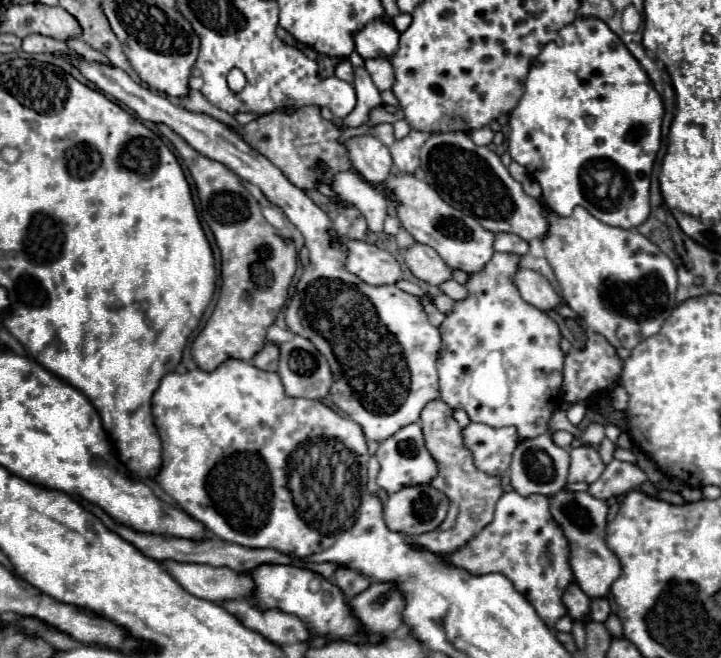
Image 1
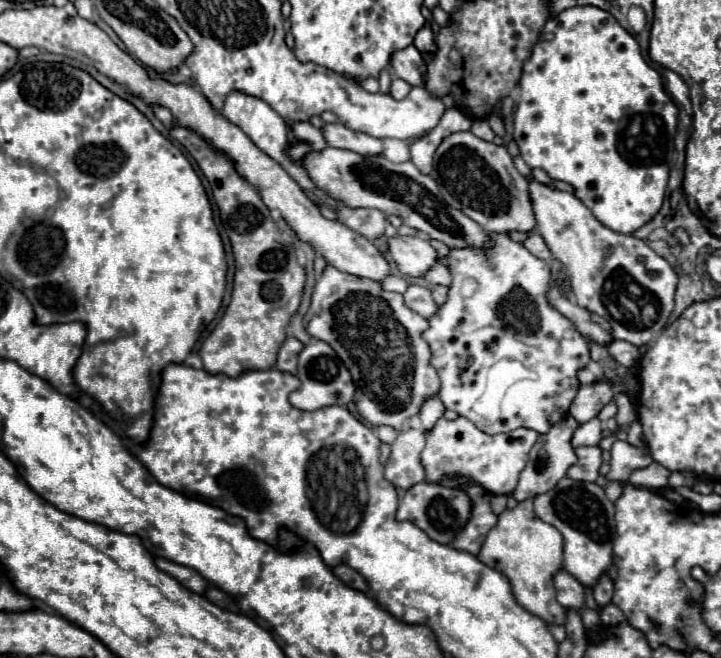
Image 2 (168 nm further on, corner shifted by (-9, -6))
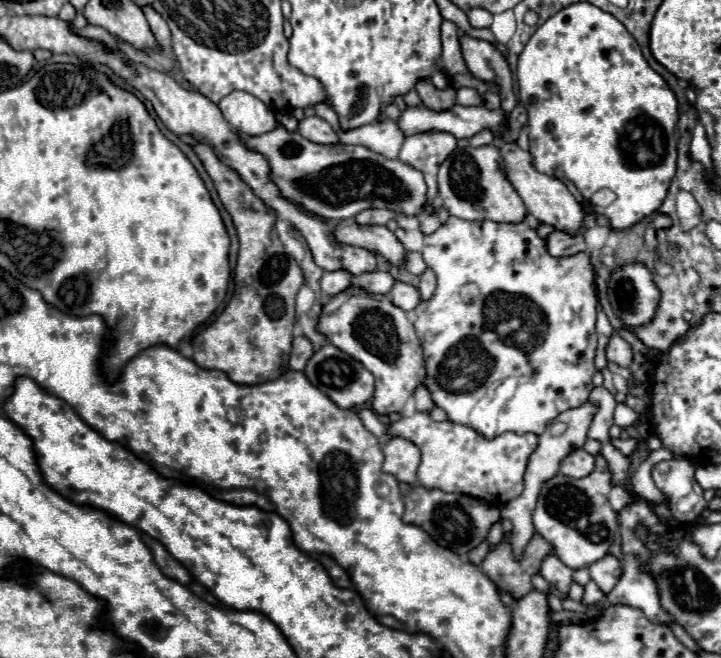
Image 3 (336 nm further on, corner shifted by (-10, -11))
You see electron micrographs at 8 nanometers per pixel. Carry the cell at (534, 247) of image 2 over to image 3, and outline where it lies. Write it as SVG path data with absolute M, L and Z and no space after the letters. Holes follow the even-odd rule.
M584 227L574 235L564 233L564 231L554 231L548 237L548 251L554 257L566 257L566 255L576 255L578 251L586 251L586 241L584 241Z

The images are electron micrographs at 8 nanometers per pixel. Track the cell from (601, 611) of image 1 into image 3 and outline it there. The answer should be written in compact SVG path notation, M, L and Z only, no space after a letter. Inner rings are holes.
M604 555L602 559L594 561L588 569L590 569L590 577L596 579L596 583L600 583L600 587L604 587L604 591L608 593L614 589L614 585L622 575L622 563L614 555Z

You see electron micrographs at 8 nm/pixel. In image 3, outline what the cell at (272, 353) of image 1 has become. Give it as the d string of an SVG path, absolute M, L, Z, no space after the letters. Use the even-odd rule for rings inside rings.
M300 335L294 339L292 343L292 353L290 353L290 369L296 369L296 371L304 371L308 359L314 355L314 349L312 349L312 343L308 337Z

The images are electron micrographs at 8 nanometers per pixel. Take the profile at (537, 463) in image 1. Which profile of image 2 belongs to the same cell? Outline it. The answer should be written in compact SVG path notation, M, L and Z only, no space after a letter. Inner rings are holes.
M567 416L567 418L563 418L563 422L555 424L547 434L539 436L537 444L529 452L529 462L527 462L527 466L525 466L521 478L519 478L519 484L517 484L515 492L513 492L513 496L515 496L517 502L527 500L531 496L545 494L547 490L555 488L557 482L567 474L567 470L577 462L575 452L571 448L571 436L573 436L573 432L575 432L577 426L579 426L579 422L573 420L571 416Z

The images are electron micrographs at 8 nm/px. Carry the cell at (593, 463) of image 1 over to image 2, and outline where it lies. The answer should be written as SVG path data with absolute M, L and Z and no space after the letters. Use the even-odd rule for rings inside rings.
M581 446L575 450L577 454L577 464L571 466L567 472L569 478L581 480L581 482L595 482L599 478L599 470L603 464L603 452L599 446Z

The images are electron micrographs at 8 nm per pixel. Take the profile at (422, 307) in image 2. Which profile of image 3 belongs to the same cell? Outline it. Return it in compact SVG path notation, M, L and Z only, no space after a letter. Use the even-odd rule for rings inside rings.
M396 281L394 287L392 287L392 291L390 291L390 299L400 309L412 311L420 303L420 293L416 291L416 287L412 287L408 283L402 283L402 281Z

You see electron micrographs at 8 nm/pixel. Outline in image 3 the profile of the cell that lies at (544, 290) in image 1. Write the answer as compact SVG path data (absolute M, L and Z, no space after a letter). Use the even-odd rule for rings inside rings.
M612 335L608 341L606 357L608 357L608 361L614 361L620 367L630 367L632 359L634 359L634 349L620 335Z

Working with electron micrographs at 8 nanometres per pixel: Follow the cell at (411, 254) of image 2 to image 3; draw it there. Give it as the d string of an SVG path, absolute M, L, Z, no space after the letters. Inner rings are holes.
M338 221L332 229L332 235L338 243L346 245L356 245L364 247L368 251L384 255L390 263L402 265L406 249L404 245L396 239L392 231L386 227L376 227L376 225L358 225L354 221Z

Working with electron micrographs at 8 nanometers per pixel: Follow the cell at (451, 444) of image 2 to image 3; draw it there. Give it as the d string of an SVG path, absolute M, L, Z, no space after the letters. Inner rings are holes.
M414 413L388 425L388 435L412 441L420 453L422 463L418 467L418 483L426 489L442 489L446 493L464 493L482 499L492 505L508 503L524 491L524 471L528 457L538 445L534 433L502 433L494 439L486 439L478 431L452 421L432 421L428 413Z

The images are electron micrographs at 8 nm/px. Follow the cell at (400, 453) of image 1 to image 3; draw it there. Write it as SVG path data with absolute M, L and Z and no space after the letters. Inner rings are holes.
M392 437L384 447L384 473L394 475L398 481L414 483L420 465L420 449L400 437Z

